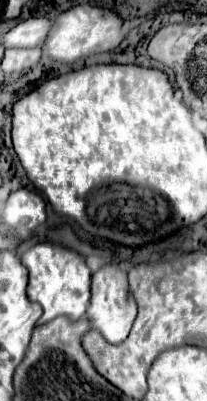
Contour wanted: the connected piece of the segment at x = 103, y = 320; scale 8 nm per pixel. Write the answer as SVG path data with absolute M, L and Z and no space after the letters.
M106 263L102 265L94 275L92 275L92 297L90 297L90 307L86 311L86 319L92 323L94 329L98 329L106 341L110 343L120 343L128 337L130 327L136 319L136 301L128 293L128 275L120 265Z

